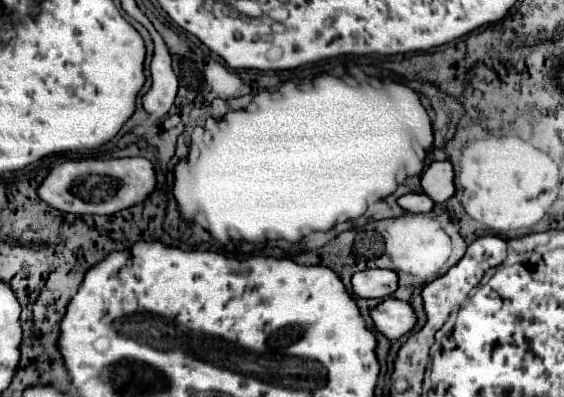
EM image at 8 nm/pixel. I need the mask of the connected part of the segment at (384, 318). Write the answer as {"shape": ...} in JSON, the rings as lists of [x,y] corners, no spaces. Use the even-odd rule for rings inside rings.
{"shape":[[[390,297],[382,301],[376,309],[372,309],[372,319],[376,329],[384,333],[390,341],[398,341],[406,333],[410,333],[418,321],[412,305],[408,301]]]}

